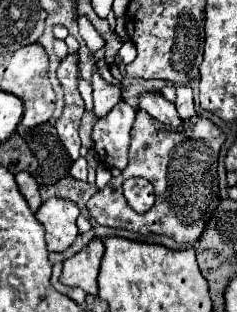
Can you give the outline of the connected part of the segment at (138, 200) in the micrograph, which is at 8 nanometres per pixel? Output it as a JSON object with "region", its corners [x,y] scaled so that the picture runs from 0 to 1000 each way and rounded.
{"region":[[[641,606],[641,631],[532,631],[532,644],[574,683],[616,683],[650,657],[650,606]]]}

